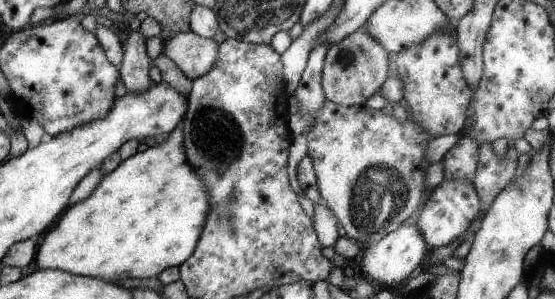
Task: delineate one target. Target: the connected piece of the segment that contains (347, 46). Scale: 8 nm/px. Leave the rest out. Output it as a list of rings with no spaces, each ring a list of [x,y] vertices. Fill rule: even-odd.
[[[363,28],[327,49],[322,67],[322,86],[328,101],[349,107],[364,104],[389,77],[390,53]]]

